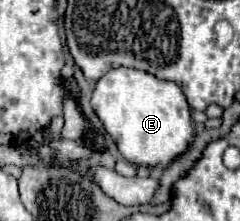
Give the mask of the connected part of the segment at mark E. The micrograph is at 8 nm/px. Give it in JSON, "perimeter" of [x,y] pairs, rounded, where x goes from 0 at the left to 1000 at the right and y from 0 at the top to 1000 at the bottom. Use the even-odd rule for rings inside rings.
{"perimeter":[[[471,308],[438,344],[404,362],[404,389],[379,434],[379,480],[404,507],[413,543],[429,552],[438,588],[479,633],[496,688],[529,733],[554,742],[604,742],[629,760],[688,760],[729,706],[763,697],[788,661],[788,633],[804,615],[804,552],[788,516],[788,471],[754,416],[754,398],[729,371],[671,362],[621,326],[563,317],[563,308]]]}

